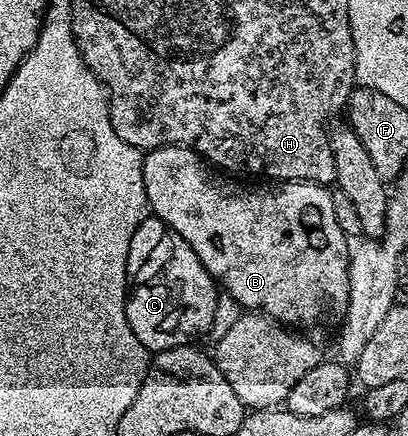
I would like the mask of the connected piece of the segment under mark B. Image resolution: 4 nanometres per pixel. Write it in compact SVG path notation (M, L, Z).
M158 147L154 151L145 152L142 161L142 180L144 181L149 210L161 219L167 227L171 227L194 250L206 272L221 284L225 294L232 296L242 309L249 309L254 313L265 313L274 321L320 318L326 311L326 307L322 303L329 301L330 290L335 287L338 293L345 292L348 285L346 267L350 264L350 251L348 246L346 247L348 237L340 229L340 225L334 216L334 201L331 192L329 190L326 192L324 188L317 187L317 182L314 181L286 181L281 184L282 191L241 191L238 187L225 187L220 180L214 179L213 173L215 174L209 166L199 162L194 151L187 147Z

